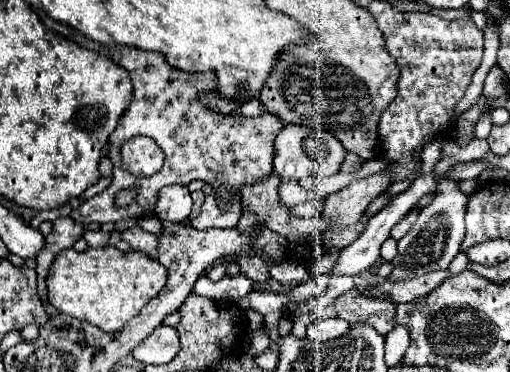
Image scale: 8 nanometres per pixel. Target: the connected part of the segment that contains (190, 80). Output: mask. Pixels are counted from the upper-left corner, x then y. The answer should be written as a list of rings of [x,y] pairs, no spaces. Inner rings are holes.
[[[123,44],[111,46],[109,56],[115,64],[129,70],[129,76],[133,80],[133,100],[125,114],[119,118],[115,132],[109,136],[109,160],[113,162],[113,180],[101,194],[85,200],[79,208],[75,208],[71,212],[73,220],[81,224],[91,224],[151,216],[161,188],[171,184],[187,186],[191,180],[203,180],[211,184],[213,192],[217,194],[217,206],[225,210],[235,192],[241,192],[243,186],[255,184],[273,172],[273,140],[283,128],[281,118],[269,112],[257,118],[249,118],[237,114],[221,114],[207,108],[203,104],[203,92],[217,90],[219,82],[215,70],[201,74],[183,72],[175,66],[169,66],[165,56],[159,52],[149,52]],[[139,134],[151,136],[165,154],[163,170],[159,170],[151,178],[133,178],[133,174],[121,170],[121,142]],[[121,190],[137,190],[135,200],[125,208],[119,208],[115,202],[115,196]]]

